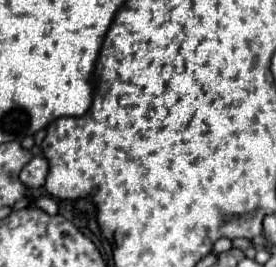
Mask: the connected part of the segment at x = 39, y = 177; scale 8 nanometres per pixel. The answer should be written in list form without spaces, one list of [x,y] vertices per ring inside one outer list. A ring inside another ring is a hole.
[[[33,157],[21,171],[21,181],[29,187],[29,189],[39,189],[45,185],[45,177],[49,173],[49,163],[45,157]]]

